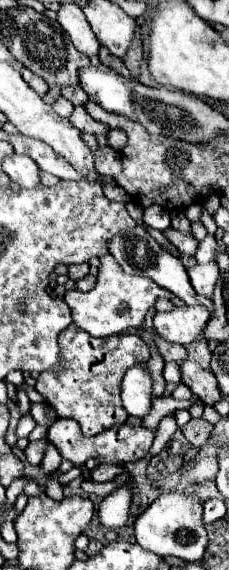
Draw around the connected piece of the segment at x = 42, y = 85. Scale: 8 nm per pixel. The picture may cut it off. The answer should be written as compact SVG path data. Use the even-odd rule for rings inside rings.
M22 68L22 78L30 84L30 88L32 90L36 90L40 96L44 96L46 92L48 92L48 84L40 78L40 76L36 76L32 70L28 70L28 68Z

